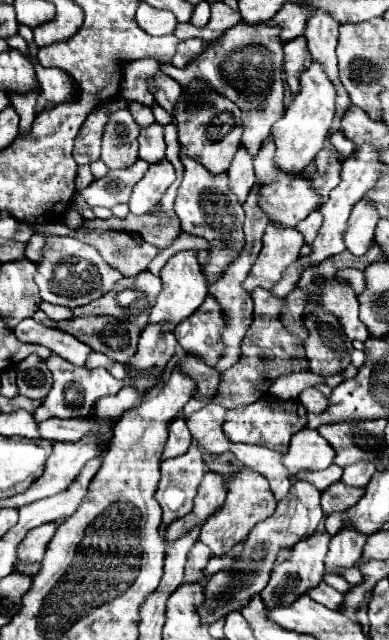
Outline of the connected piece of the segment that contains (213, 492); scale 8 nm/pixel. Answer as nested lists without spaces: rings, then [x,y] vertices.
[[[208,471],[204,475],[204,481],[198,487],[192,513],[176,519],[170,525],[194,525],[196,527],[198,523],[204,523],[214,511],[218,511],[218,507],[222,507],[224,499],[226,499],[226,485],[224,485],[224,481],[216,473]]]

